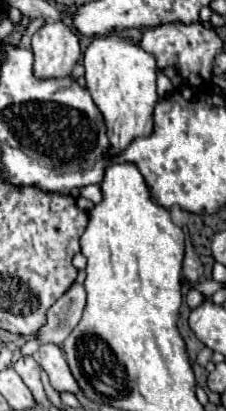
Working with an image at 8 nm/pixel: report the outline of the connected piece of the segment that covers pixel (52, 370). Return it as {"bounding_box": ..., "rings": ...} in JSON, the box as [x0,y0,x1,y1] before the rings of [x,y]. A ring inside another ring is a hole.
{"bounding_box":[33,343,81,395],"rings":[[[45,343],[39,347],[39,351],[33,355],[35,361],[47,371],[49,381],[57,393],[73,393],[77,395],[81,389],[77,387],[77,381],[73,379],[73,373],[69,365],[65,363],[65,353],[59,349],[59,345]]]}

